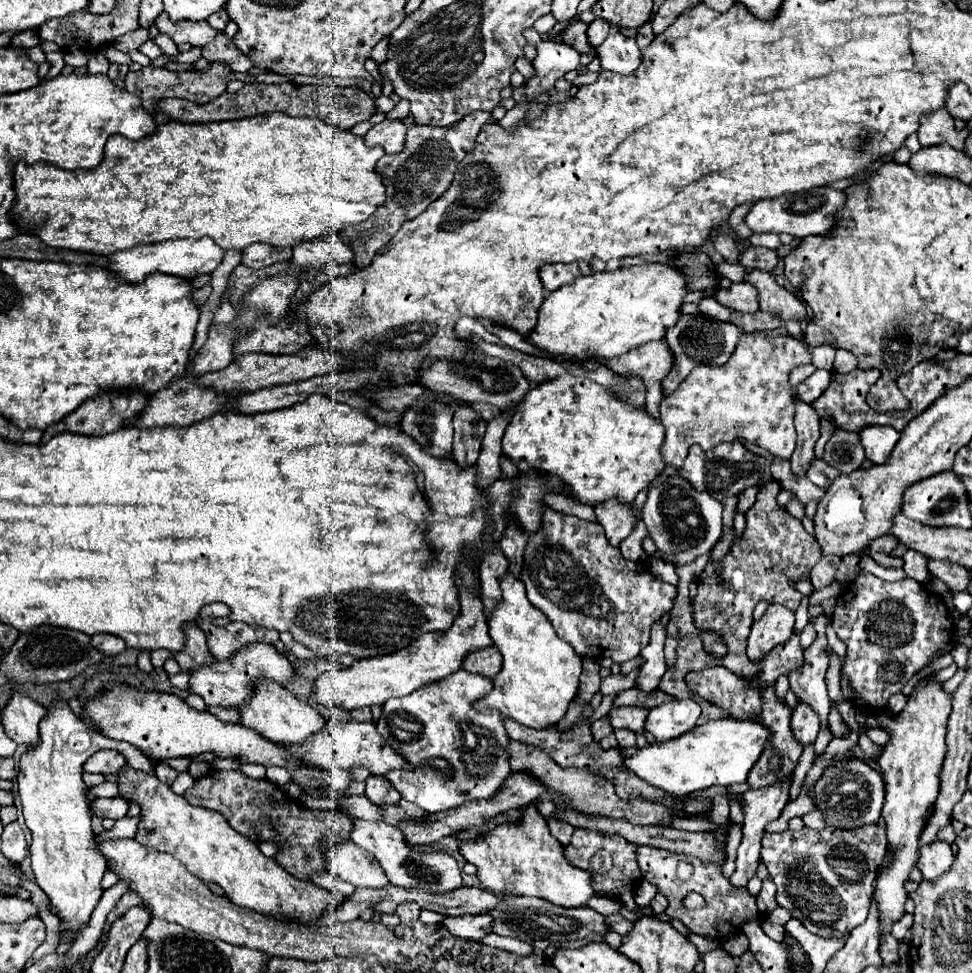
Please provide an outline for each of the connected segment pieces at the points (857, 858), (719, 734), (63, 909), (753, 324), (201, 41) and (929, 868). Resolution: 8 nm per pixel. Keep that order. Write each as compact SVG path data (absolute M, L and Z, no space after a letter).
M883 822L863 826L857 830L839 830L827 826L825 830L803 828L799 832L785 830L781 834L765 834L761 860L767 866L771 880L777 886L777 902L779 906L793 912L793 918L801 920L801 924L823 938L829 938L833 930L841 934L849 934L855 926L863 924L871 904L873 882L877 876L877 866L887 854L887 836L883 836Z
M713 720L685 732L685 736L675 740L639 748L633 756L623 758L623 766L635 772L635 776L647 784L653 784L675 798L683 798L709 786L731 786L745 782L769 738L771 732L751 720Z
M55 700L55 704L51 708L47 708L47 716L41 720L39 724L39 744L33 748L29 748L21 760L19 760L19 796L23 802L23 816L25 816L25 824L33 834L33 842L29 846L31 850L31 860L33 860L33 872L37 878L39 888L47 894L47 898L51 900L51 904L59 910L59 920L61 920L61 934L67 930L75 930L79 932L79 928L83 928L91 916L91 912L95 910L99 896L103 894L101 888L101 878L107 870L107 860L103 854L97 852L95 848L95 834L91 830L91 810L87 804L87 786L83 782L83 764L89 760L89 756L93 756L97 750L117 750L125 756L127 764L131 764L137 770L149 772L153 774L153 766L149 762L147 756L143 756L143 752L127 742L115 742L111 738L101 736L99 732L91 730L85 722L79 720L79 716L67 706L67 702L63 700Z
M733 312L731 314L731 324L735 324L739 330L743 332L761 332L761 330L775 330L781 326L781 320L765 314L765 312L753 312L753 314L741 314L741 312Z
M161 12L157 16L155 26L161 34L167 34L175 44L189 42L191 46L205 46L207 42L211 42L217 36L217 32L205 20L201 20L201 22L193 22L193 20L171 22L165 12Z
M935 842L919 848L919 860L917 868L923 874L923 880L933 880L947 872L953 864L953 852L947 842Z

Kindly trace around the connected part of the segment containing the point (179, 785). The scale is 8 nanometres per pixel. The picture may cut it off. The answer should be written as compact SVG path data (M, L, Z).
M183 772L183 774L179 774L179 778L173 782L173 786L171 786L171 788L173 788L173 792L175 792L175 794L183 794L183 792L185 792L185 790L189 790L193 784L195 784L195 782L193 782L193 778L191 778L187 772Z

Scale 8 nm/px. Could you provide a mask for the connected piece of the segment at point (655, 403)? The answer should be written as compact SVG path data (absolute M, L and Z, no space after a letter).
M663 340L657 342L647 342L643 346L637 348L637 352L633 352L635 356L617 356L613 360L607 360L607 366L613 372L627 372L627 374L635 374L639 378L643 378L645 386L647 386L647 412L651 414L651 418L659 418L659 404L663 400L663 396L659 396L659 386L661 380L667 376L667 372L671 372L671 348L667 348L667 344L663 344Z

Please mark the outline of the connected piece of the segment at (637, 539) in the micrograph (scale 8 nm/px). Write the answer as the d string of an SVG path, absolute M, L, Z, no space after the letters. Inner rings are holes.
M637 518L637 524L635 524L635 528L631 530L631 534L619 544L621 554L623 554L625 558L629 558L629 560L643 562L643 560L645 560L645 552L643 552L643 548L641 548L641 542L643 542L645 536L647 536L645 524Z

